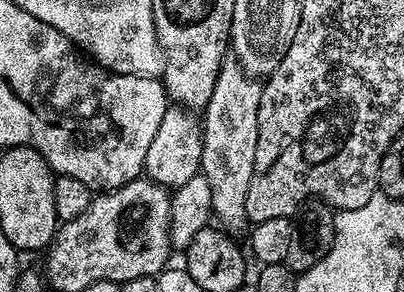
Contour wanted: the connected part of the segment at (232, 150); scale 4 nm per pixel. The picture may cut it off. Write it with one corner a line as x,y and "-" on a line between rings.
234,61
224,62
216,75
213,95
201,112
203,152
201,173
209,181
211,209
214,218
228,228
247,219
245,193
253,177
253,157
257,153
257,113
263,92
260,80
247,75

